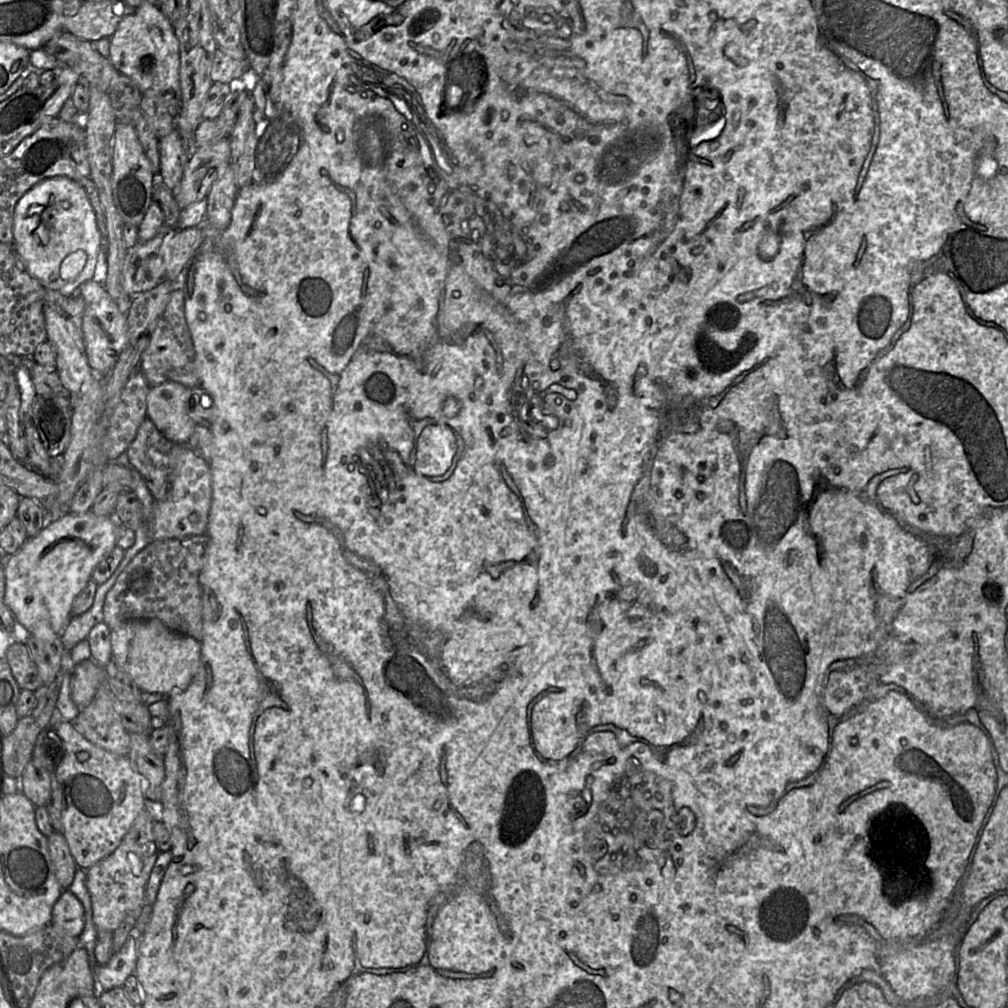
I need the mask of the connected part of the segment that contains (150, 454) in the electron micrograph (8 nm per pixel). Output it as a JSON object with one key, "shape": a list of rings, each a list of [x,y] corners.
{"shape":[[[146,417],[125,452],[128,466],[143,479],[155,500],[166,498],[170,491],[174,446]]]}

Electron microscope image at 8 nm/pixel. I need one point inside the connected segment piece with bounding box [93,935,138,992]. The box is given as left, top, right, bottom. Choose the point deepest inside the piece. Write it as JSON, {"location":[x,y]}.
{"location":[122,964]}

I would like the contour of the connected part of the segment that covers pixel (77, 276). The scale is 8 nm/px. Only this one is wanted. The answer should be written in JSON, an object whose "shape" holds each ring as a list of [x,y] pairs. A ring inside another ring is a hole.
{"shape":[[[66,176],[44,179],[18,200],[13,218],[13,246],[31,277],[45,290],[57,291],[64,296],[74,296],[82,284],[96,279],[101,273],[98,254],[103,250],[103,242],[95,211],[85,190]]]}

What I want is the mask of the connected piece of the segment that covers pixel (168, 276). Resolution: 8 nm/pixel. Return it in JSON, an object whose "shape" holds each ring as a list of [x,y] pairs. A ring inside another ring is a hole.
{"shape":[[[200,225],[181,230],[170,230],[164,237],[160,254],[166,270],[162,281],[176,282],[181,271],[192,258],[202,242],[203,232]]]}

